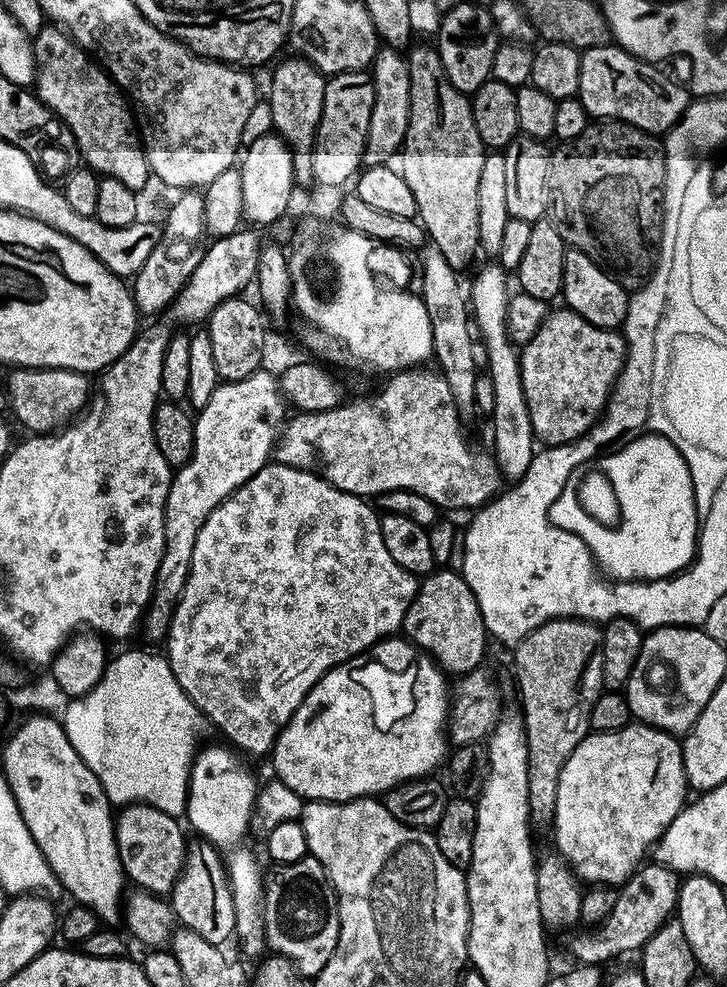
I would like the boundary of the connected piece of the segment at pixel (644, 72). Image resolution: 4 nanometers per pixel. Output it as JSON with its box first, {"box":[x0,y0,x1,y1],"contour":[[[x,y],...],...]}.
{"box":[578,46,690,134],"contour":[[[605,46],[602,48],[585,48],[580,54],[580,91],[578,98],[582,106],[586,106],[589,117],[606,120],[623,120],[625,124],[632,124],[641,128],[643,132],[653,134],[667,133],[682,118],[688,109],[690,92],[687,87],[675,84],[664,72],[659,72],[655,63],[641,60],[619,46]]]}

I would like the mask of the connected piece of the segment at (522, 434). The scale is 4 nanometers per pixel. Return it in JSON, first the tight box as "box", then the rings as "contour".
{"box":[470,262,534,478],"contour":[[[488,262],[488,265],[472,280],[470,312],[474,317],[475,327],[477,329],[480,327],[479,339],[484,339],[484,348],[488,351],[486,374],[494,382],[494,410],[490,413],[490,420],[492,420],[492,445],[490,448],[495,455],[496,467],[499,468],[501,477],[519,478],[527,474],[532,461],[534,433],[520,377],[518,348],[508,334],[510,289],[508,289],[508,280],[504,276],[507,276],[505,269],[501,268],[499,263]]]}

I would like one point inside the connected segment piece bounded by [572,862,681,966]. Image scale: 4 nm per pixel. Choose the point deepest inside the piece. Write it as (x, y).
(648, 898)

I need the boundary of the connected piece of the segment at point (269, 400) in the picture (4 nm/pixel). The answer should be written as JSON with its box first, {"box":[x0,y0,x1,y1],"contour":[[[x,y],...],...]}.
{"box":[142,370,286,641],"contour":[[[261,370],[241,380],[217,384],[214,394],[210,394],[210,402],[206,402],[206,406],[195,413],[192,425],[192,458],[181,468],[175,469],[164,507],[164,553],[156,575],[156,589],[152,591],[152,603],[149,604],[142,621],[143,631],[148,631],[150,639],[163,641],[167,637],[172,611],[180,601],[180,595],[186,586],[186,578],[190,574],[194,542],[206,518],[231,492],[240,489],[250,477],[258,474],[258,470],[262,470],[265,464],[269,463],[277,439],[286,423],[284,408],[286,409],[286,401],[280,393],[279,379],[275,375],[271,376],[267,370]]]}

